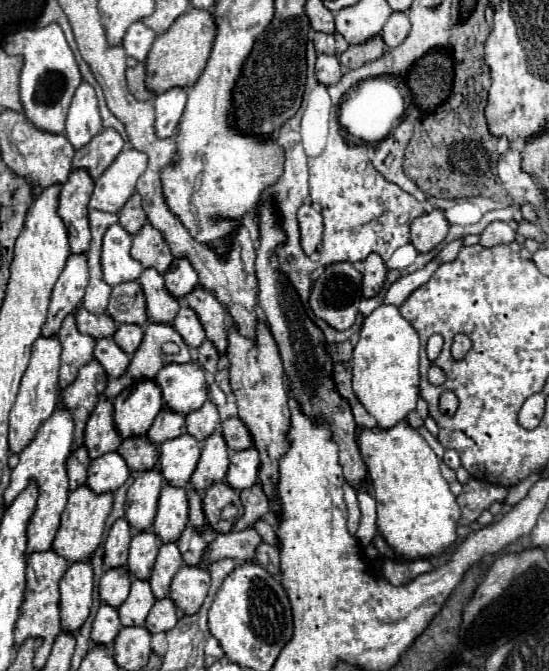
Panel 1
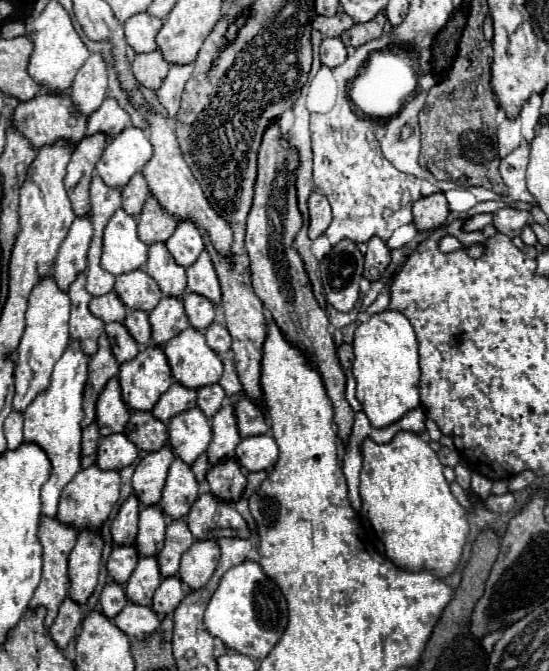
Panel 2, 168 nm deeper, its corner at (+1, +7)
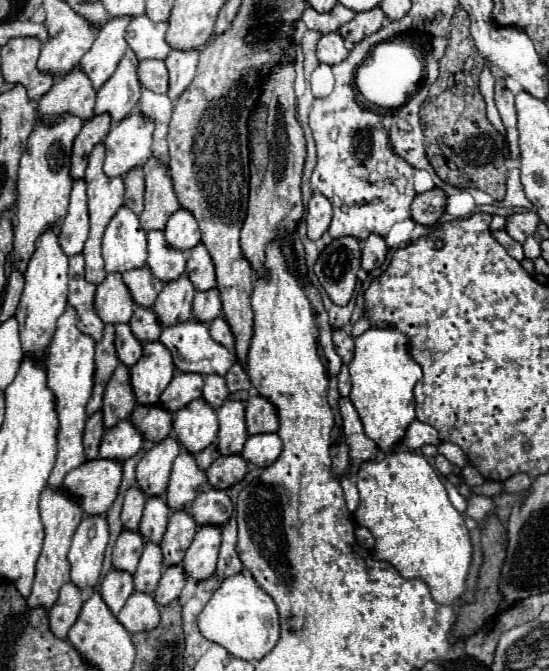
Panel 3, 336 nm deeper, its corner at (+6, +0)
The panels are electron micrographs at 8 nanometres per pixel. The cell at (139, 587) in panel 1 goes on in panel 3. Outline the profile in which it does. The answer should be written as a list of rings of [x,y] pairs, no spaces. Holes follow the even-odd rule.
[[[145,543],[139,567],[135,571],[135,589],[143,593],[153,593],[163,573],[163,555],[157,543]]]

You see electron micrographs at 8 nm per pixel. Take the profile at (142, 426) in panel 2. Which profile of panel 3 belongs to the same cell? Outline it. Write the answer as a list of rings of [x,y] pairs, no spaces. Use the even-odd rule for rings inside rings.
[[[137,405],[131,413],[131,423],[145,435],[145,439],[157,443],[171,433],[173,415],[161,405]]]

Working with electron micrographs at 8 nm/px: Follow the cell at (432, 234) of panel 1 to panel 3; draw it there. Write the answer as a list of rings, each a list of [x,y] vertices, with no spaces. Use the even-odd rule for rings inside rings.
[[[439,187],[415,195],[411,203],[411,217],[421,225],[435,225],[445,211],[445,199],[447,195]]]

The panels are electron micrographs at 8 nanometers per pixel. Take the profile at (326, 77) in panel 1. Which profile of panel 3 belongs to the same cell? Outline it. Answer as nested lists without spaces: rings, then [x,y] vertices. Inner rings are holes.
[[[337,31],[333,33],[327,33],[321,37],[321,41],[317,43],[317,59],[321,63],[327,63],[327,65],[337,65],[341,63],[343,59],[347,59],[349,51],[345,49],[343,45],[343,39]]]

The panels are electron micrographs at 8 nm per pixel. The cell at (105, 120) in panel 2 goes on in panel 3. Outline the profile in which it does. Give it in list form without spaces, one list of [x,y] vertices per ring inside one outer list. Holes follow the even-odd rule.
[[[127,49],[115,73],[97,91],[97,105],[95,105],[97,115],[109,113],[113,117],[113,123],[117,123],[135,111],[137,101],[141,97],[137,65],[139,65],[139,59],[131,49]]]

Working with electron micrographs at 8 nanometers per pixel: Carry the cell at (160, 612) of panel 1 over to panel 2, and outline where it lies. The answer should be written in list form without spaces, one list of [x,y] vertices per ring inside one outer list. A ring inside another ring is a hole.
[[[170,576],[170,578],[164,578],[162,584],[158,586],[158,590],[154,592],[154,598],[152,598],[152,608],[156,614],[172,614],[178,604],[182,602],[184,594],[182,594],[182,582],[178,576]]]

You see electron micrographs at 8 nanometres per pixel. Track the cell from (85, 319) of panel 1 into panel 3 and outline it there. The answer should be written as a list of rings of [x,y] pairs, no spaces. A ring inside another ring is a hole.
[[[121,273],[107,275],[103,283],[97,285],[95,293],[95,311],[103,323],[129,323],[133,315],[135,301],[123,283]]]

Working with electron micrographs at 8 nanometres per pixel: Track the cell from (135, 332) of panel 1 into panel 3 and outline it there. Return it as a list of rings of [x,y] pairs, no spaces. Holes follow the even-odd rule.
[[[137,305],[135,307],[135,313],[129,321],[135,337],[141,341],[141,343],[149,343],[149,341],[157,341],[163,327],[155,315],[155,311],[151,307],[141,307]]]

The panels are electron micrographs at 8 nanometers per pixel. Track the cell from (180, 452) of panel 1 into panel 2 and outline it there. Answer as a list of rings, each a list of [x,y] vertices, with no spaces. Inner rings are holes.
[[[200,408],[178,414],[168,424],[168,446],[176,458],[186,460],[186,464],[192,464],[200,454],[204,454],[210,440],[212,428]]]

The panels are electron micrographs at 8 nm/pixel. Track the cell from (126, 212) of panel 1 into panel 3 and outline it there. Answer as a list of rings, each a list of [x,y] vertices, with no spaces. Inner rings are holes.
[[[135,167],[125,175],[125,205],[137,215],[143,211],[143,193],[145,193],[143,169]]]

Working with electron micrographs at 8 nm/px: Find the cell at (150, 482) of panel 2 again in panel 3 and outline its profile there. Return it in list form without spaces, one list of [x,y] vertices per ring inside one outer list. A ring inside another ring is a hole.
[[[165,437],[161,443],[155,443],[137,465],[137,483],[147,497],[165,495],[171,465],[181,453],[181,443],[175,437]]]

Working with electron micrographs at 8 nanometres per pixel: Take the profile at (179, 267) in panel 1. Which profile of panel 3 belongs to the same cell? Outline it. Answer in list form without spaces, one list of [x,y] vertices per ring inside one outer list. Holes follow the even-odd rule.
[[[183,207],[177,209],[167,221],[165,237],[167,237],[167,243],[175,249],[181,249],[181,251],[193,249],[201,241],[201,233],[199,233],[197,221],[193,219],[193,213]]]

